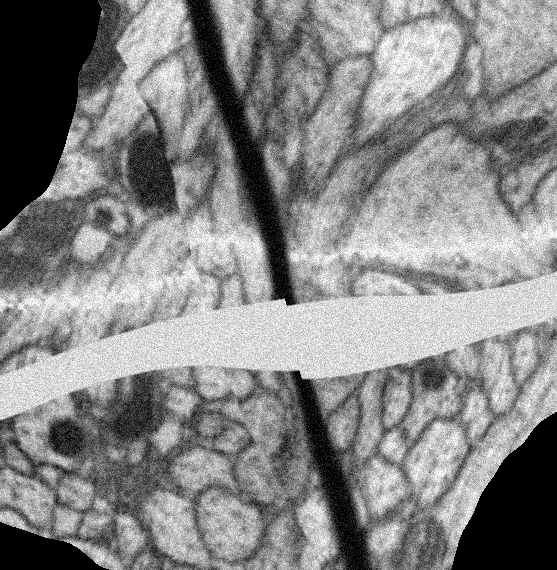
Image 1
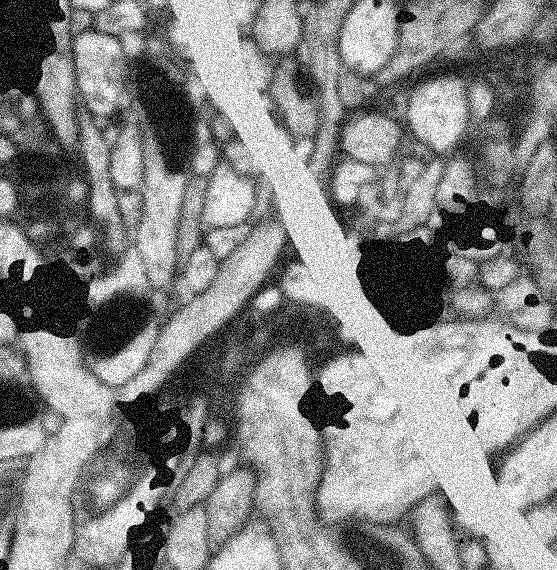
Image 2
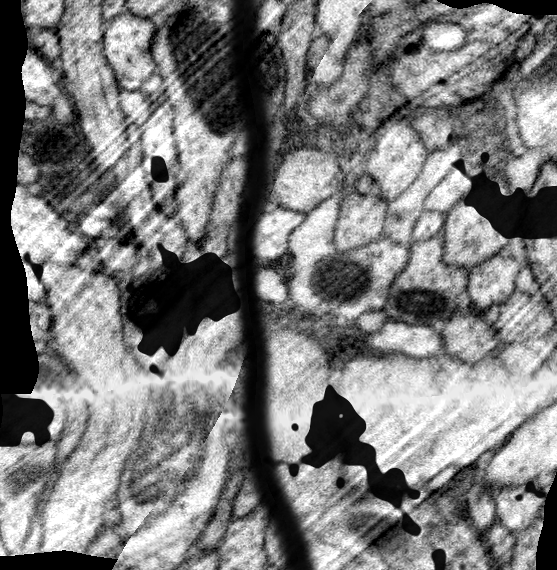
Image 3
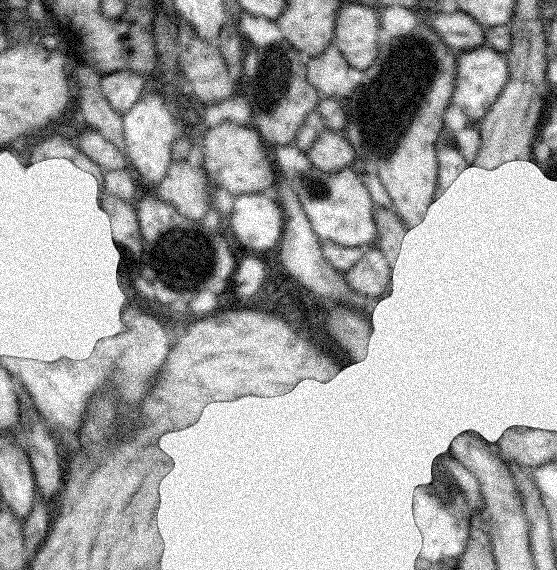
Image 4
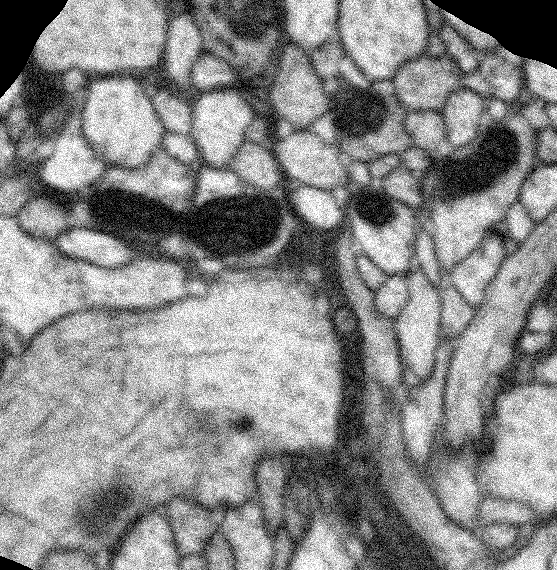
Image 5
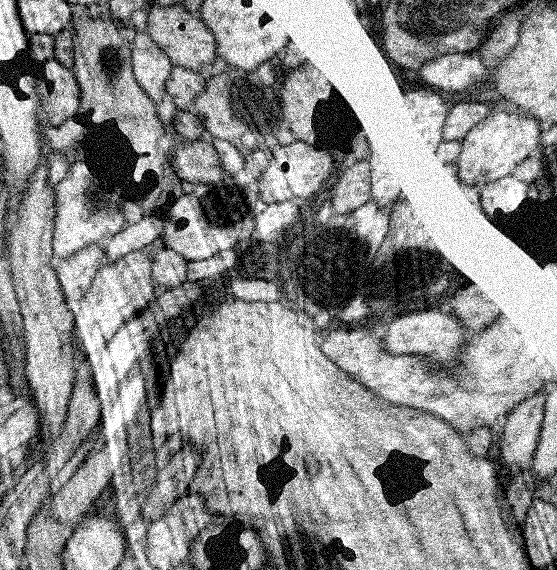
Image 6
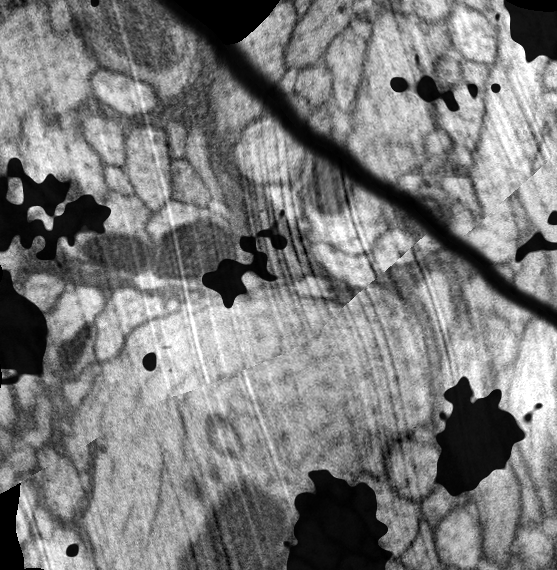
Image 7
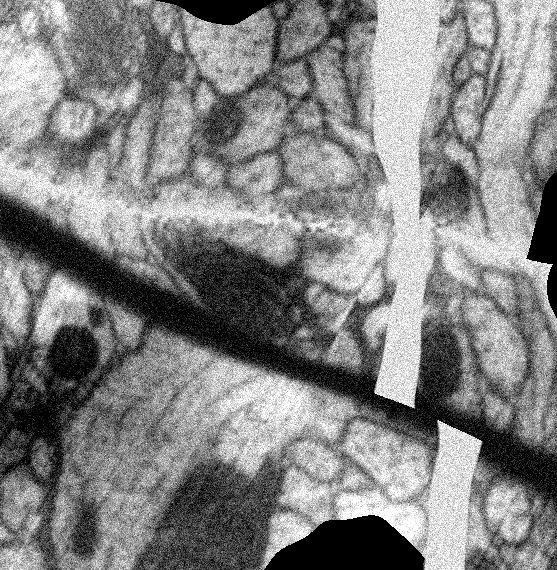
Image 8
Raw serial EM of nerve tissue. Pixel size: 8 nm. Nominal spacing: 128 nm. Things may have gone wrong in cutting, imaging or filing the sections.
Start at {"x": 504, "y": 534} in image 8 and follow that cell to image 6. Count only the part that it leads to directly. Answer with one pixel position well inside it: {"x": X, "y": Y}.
{"x": 91, "y": 554}

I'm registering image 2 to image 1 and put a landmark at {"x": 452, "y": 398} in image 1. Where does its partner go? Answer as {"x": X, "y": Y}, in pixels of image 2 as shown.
{"x": 467, "y": 279}

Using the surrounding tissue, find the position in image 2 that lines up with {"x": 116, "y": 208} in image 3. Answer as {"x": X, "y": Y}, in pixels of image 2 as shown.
{"x": 80, "y": 237}

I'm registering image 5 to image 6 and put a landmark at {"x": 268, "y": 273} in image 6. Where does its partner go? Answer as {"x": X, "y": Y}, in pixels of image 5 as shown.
{"x": 307, "y": 253}

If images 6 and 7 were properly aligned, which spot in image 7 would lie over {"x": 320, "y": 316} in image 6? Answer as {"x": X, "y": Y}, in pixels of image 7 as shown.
{"x": 179, "y": 289}

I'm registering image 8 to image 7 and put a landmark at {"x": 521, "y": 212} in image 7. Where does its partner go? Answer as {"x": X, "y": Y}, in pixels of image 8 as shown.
{"x": 484, "y": 214}

